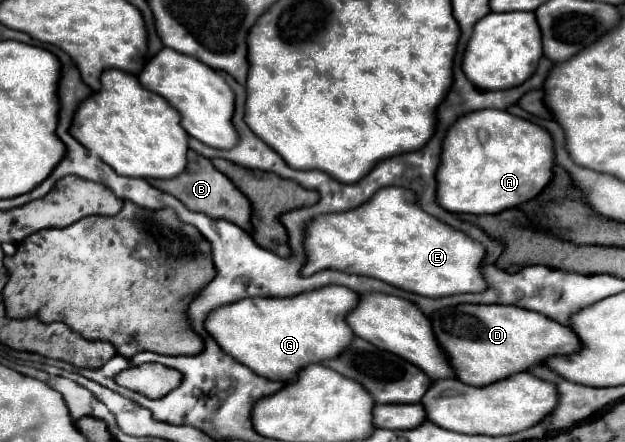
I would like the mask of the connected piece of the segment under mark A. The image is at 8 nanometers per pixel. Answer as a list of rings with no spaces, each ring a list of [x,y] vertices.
[[[483,109],[463,115],[449,129],[449,135],[443,143],[443,151],[445,159],[441,155],[441,167],[437,171],[437,201],[441,201],[441,207],[451,213],[501,213],[505,209],[513,209],[521,203],[535,199],[553,179],[555,147],[551,133],[541,125],[515,117],[507,111]]]

